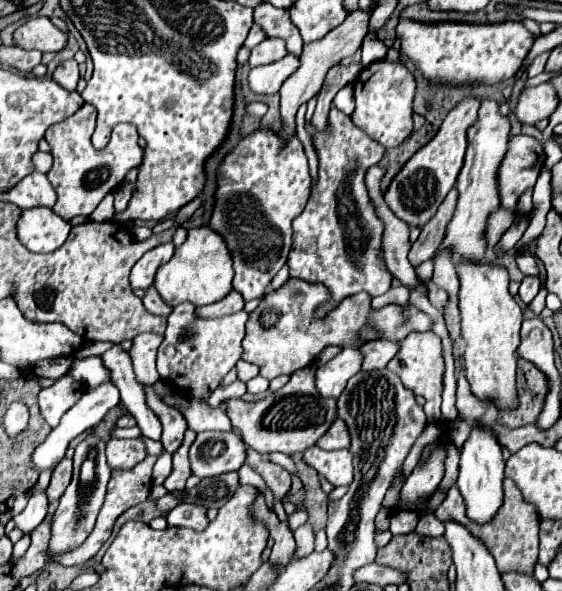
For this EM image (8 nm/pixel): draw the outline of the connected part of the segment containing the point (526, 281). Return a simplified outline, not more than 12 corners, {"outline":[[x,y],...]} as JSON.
{"outline":[[524,277],[518,291],[524,303],[538,293],[540,279]]}

